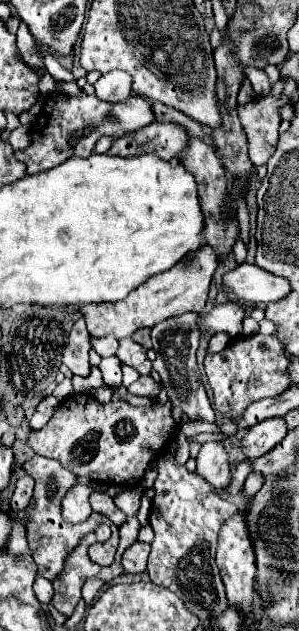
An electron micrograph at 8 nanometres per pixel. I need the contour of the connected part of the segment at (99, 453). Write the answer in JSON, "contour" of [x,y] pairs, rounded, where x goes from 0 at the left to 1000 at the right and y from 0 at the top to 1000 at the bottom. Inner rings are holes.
{"contour":[[[237,624],[231,631],[217,631],[197,640],[177,662],[137,681],[110,681],[97,688],[97,707],[130,723],[197,729],[211,735],[211,742],[251,748],[251,754],[291,754],[311,764],[351,764],[351,767],[391,767],[391,770],[418,770],[418,767],[458,770],[472,764],[492,739],[532,726],[538,713],[599,685],[599,678],[579,669],[565,653],[572,653],[565,637],[559,640],[525,637],[512,647],[452,647],[391,628],[378,631],[378,637],[338,640],[298,624]]]}

